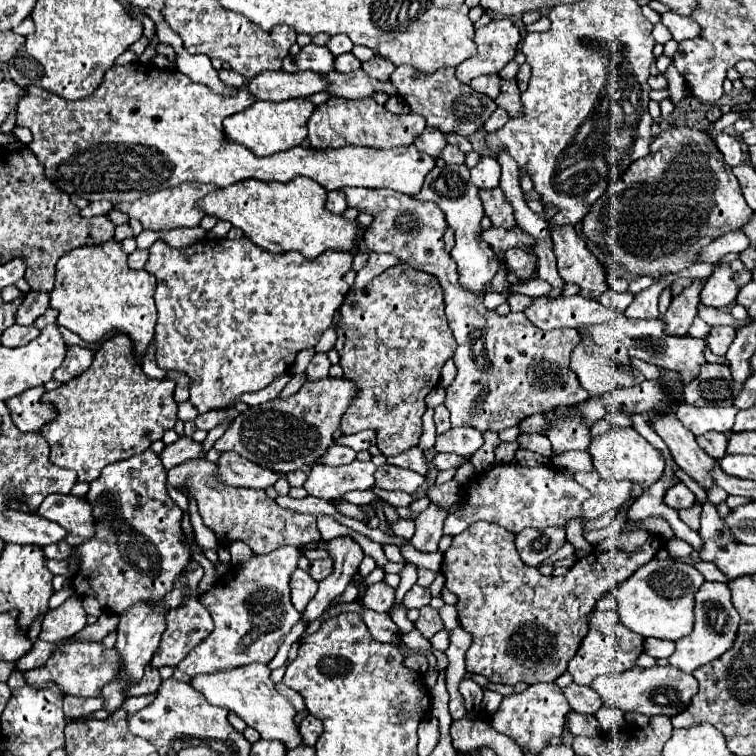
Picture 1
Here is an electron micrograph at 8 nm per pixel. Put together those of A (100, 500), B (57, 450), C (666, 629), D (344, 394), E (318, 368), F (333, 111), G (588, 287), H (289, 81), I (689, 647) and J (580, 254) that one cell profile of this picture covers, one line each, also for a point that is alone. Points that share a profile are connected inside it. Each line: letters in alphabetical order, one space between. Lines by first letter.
A
B
C
D
E
F
G J
H
I

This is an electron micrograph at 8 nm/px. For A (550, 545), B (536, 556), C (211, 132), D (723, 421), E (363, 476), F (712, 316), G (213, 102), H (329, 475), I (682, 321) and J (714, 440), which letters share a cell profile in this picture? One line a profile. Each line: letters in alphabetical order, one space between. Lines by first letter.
A B
C G
D
E H
F
I
J

